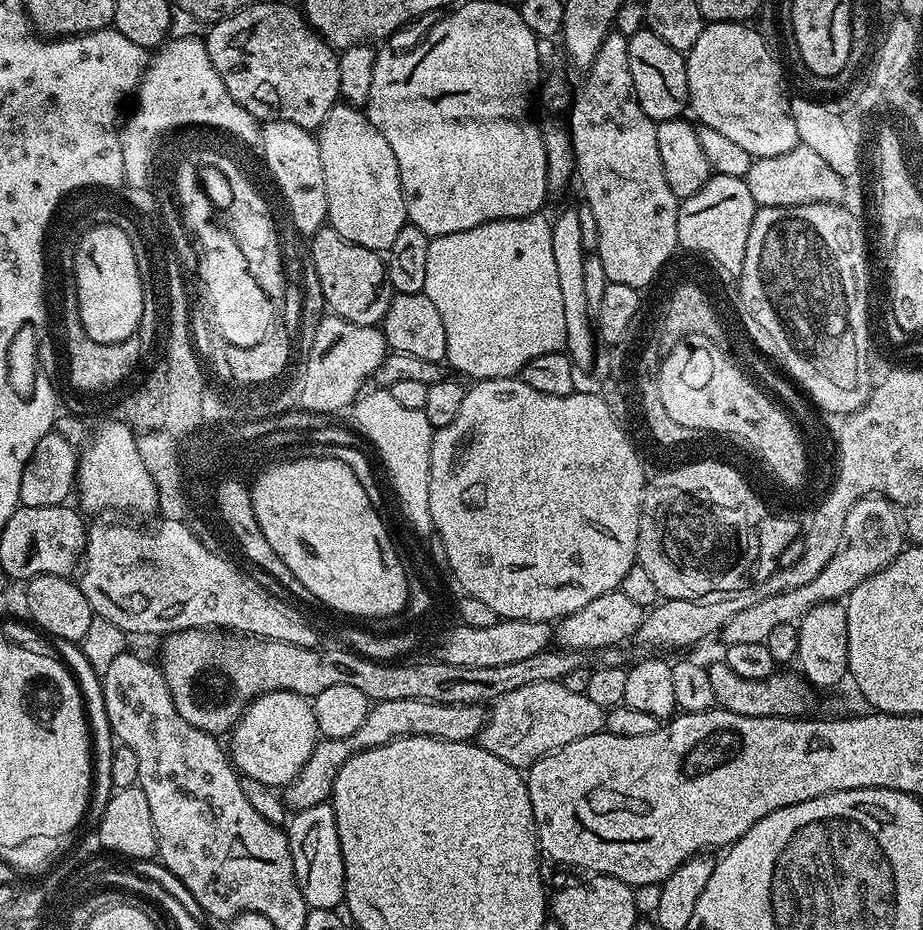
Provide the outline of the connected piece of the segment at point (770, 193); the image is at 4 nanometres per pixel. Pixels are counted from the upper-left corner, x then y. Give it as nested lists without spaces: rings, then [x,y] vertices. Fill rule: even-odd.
[[[797,144],[794,150],[786,154],[774,154],[753,159],[746,177],[750,198],[761,208],[770,206],[794,206],[795,204],[813,204],[822,202],[831,204],[839,201],[840,187],[846,184],[845,177],[834,174],[829,164],[810,146]]]

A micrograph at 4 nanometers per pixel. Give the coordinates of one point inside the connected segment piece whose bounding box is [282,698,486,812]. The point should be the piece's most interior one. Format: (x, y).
(387, 720)

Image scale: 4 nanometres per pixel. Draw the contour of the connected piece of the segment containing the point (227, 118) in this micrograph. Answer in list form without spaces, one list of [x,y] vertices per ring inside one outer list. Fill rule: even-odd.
[[[192,36],[169,39],[151,57],[140,85],[144,87],[144,112],[152,108],[152,116],[156,116],[156,124],[160,124],[160,128],[172,132],[190,124],[220,129],[246,145],[260,143],[261,121],[251,116],[230,94],[230,90],[226,90],[226,82],[222,82],[218,70],[214,70],[214,62],[210,62],[208,46],[203,39],[195,40]]]

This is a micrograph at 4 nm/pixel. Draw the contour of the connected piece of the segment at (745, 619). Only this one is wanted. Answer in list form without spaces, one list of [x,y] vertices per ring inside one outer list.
[[[873,494],[863,496],[846,514],[844,527],[846,543],[836,551],[834,558],[826,562],[822,574],[814,578],[814,582],[806,582],[806,586],[798,586],[798,590],[779,592],[773,596],[762,598],[762,602],[754,602],[754,606],[734,614],[730,622],[718,633],[725,645],[738,642],[758,642],[762,644],[770,636],[771,631],[783,624],[796,624],[814,606],[831,600],[843,601],[866,578],[878,574],[906,547],[906,529],[904,518],[899,508],[885,496]]]

